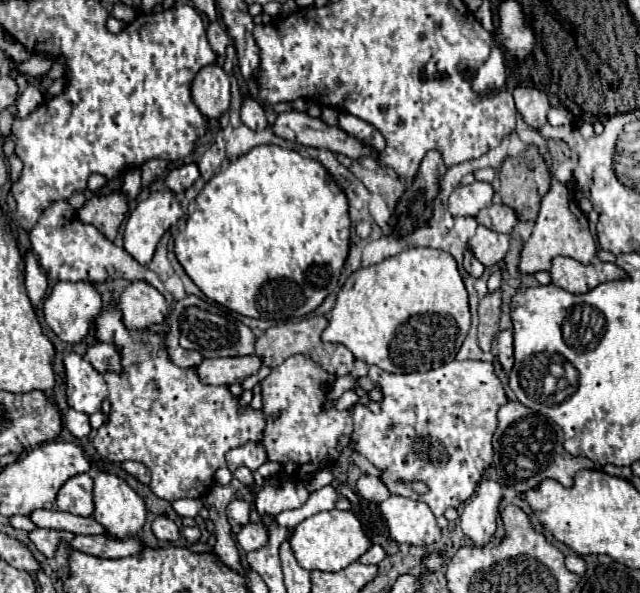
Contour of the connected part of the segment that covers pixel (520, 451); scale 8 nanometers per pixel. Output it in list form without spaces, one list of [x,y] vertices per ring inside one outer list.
[[[507,402],[499,414],[499,426],[493,434],[493,466],[503,486],[515,488],[519,494],[535,488],[543,478],[553,478],[565,488],[573,486],[577,470],[593,468],[589,458],[575,458],[563,448],[563,430],[549,418],[529,410],[521,402]]]

